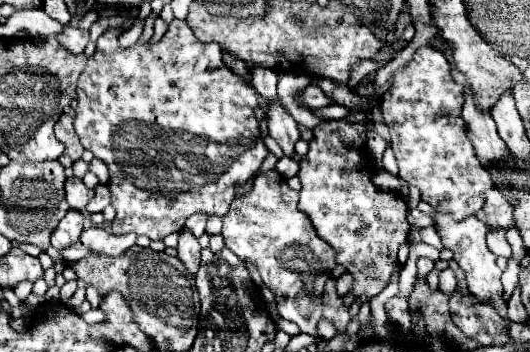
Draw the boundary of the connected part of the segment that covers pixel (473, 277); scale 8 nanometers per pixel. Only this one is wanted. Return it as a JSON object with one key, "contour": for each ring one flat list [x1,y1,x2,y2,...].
{"contour":[[437,213,437,219,435,219,435,227,441,235,441,241,443,241,443,247,451,249,453,255,455,255,455,261,457,265,465,271,465,281,467,281,467,287,469,291,481,301,481,303,491,303,495,309,503,307,505,305,505,299,503,299,503,285,501,285,501,269,497,267,497,257,489,251,489,247,485,245,485,235,489,233,489,227,479,221,477,217,467,217,465,221,453,221,451,215,443,215,443,213]]}

